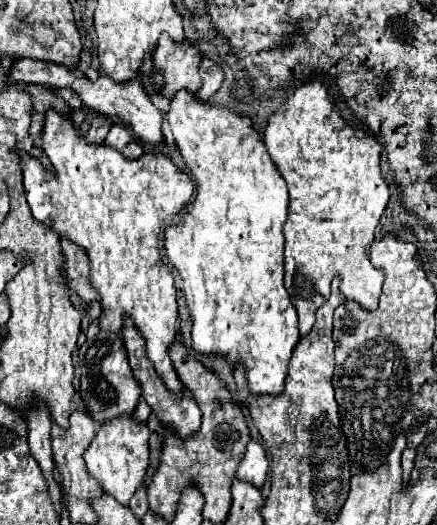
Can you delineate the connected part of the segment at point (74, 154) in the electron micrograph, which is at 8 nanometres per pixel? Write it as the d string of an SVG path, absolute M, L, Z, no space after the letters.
M56 110L46 112L46 122L42 130L42 148L48 154L52 170L46 170L38 158L32 156L32 168L22 168L24 174L24 190L32 214L38 222L54 228L60 236L70 238L74 244L84 246L90 256L90 280L92 286L102 296L102 316L100 328L118 332L122 328L122 314L128 314L136 328L146 338L148 358L154 362L154 368L162 376L164 384L180 392L182 382L172 366L168 356L168 348L174 342L176 334L176 320L178 320L178 306L176 306L176 288L174 276L160 252L160 228L164 222L178 214L188 200L192 198L194 186L172 160L162 152L146 152L142 158L128 160L118 150L106 144L92 144L84 136L80 136L80 128L70 118L62 118Z

